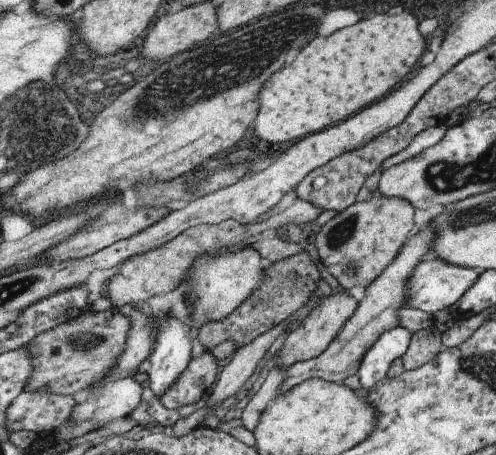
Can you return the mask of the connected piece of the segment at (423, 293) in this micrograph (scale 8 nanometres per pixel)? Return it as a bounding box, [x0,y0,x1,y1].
[404,254,480,314]

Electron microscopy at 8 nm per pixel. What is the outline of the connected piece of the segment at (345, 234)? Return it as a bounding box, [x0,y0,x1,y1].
[313,195,414,294]

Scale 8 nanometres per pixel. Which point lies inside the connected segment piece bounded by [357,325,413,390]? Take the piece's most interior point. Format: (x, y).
(392, 344)

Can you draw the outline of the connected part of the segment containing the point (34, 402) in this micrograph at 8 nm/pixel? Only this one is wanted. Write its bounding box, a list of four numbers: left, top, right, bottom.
[6,390,76,434]

